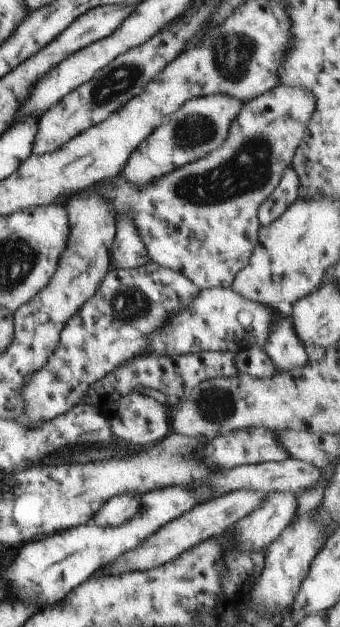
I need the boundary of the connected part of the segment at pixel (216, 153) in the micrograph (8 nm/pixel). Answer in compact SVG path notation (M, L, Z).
M278 84L243 104L236 118L229 123L224 142L210 154L188 162L181 168L174 168L144 186L132 184L126 172L121 172L74 194L94 190L106 200L110 210L114 210L114 216L126 214L132 220L134 230L138 230L142 246L151 262L186 276L199 289L230 287L234 276L246 266L256 247L260 226L257 220L259 205L276 188L282 170L292 165L293 156L306 137L314 108L314 96L308 90Z

